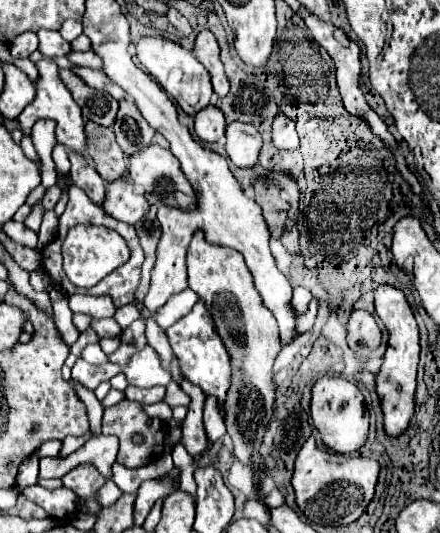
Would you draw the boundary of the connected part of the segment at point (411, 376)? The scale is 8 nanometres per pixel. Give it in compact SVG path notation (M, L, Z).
M379 285L373 291L373 295L375 295L375 311L389 331L389 347L385 351L385 363L381 365L381 371L377 375L377 393L381 397L381 405L385 413L385 433L395 437L407 429L413 417L415 375L417 375L419 349L421 349L419 347L419 327L411 311L411 305L407 303L405 293L401 289L395 289L393 285Z

